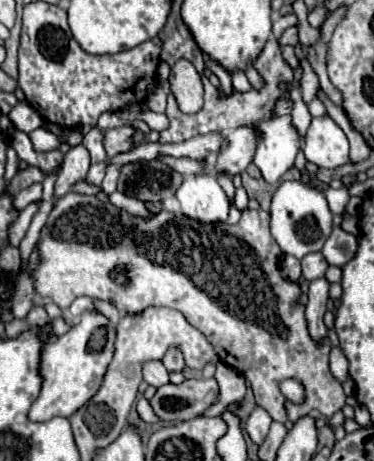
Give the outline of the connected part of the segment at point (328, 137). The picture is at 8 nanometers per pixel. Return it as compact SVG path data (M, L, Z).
M313 118L305 134L303 154L319 168L337 168L349 162L349 142L343 130L329 118Z

